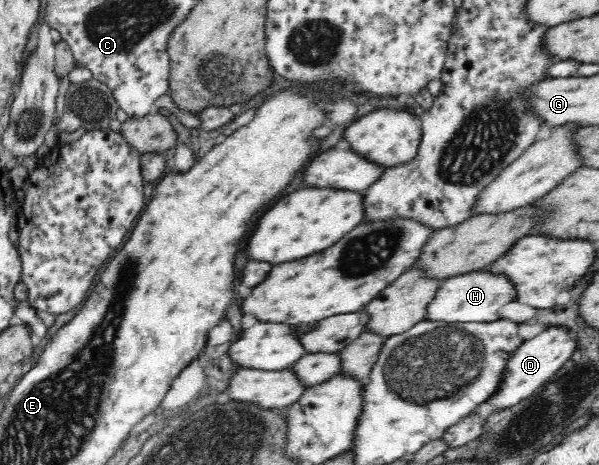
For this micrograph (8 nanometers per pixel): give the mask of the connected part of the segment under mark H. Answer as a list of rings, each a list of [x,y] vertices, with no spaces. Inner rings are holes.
[[[484,270],[472,271],[443,279],[422,319],[445,323],[492,322],[496,320],[496,310],[512,300],[516,300],[516,290],[506,276]]]

